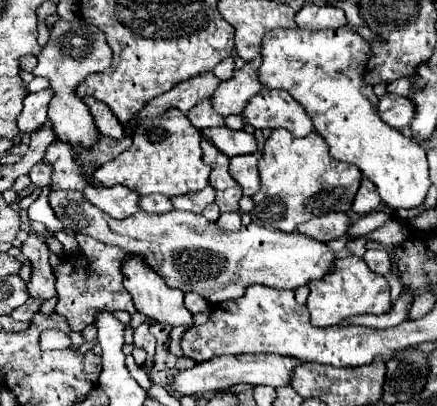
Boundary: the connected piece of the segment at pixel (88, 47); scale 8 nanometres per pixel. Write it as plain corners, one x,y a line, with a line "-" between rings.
60,20
52,26
48,44
38,54
38,66
34,68
32,74
50,80
50,88
54,96
50,100
48,118
50,118
52,130
56,132
60,140
70,142
70,144
88,146
88,148
98,140
100,134
94,126
92,114
88,112
86,104
80,98
76,98
76,88
80,82
86,80
88,74
106,70
110,62
112,62
112,50
106,42
104,32
98,30
96,26
90,26
82,20
72,20
72,22

